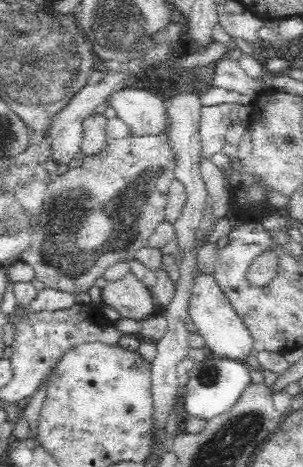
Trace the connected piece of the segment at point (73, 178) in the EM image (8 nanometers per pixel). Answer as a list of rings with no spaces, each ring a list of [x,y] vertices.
[[[168,131],[163,136],[135,136],[110,139],[98,154],[85,155],[82,164],[66,174],[52,177],[43,198],[39,223],[33,228],[30,246],[20,256],[32,265],[35,277],[46,288],[70,294],[86,292],[116,262],[135,259],[140,248],[148,247],[149,237],[165,220],[165,206],[174,179],[174,153],[168,145]]]

